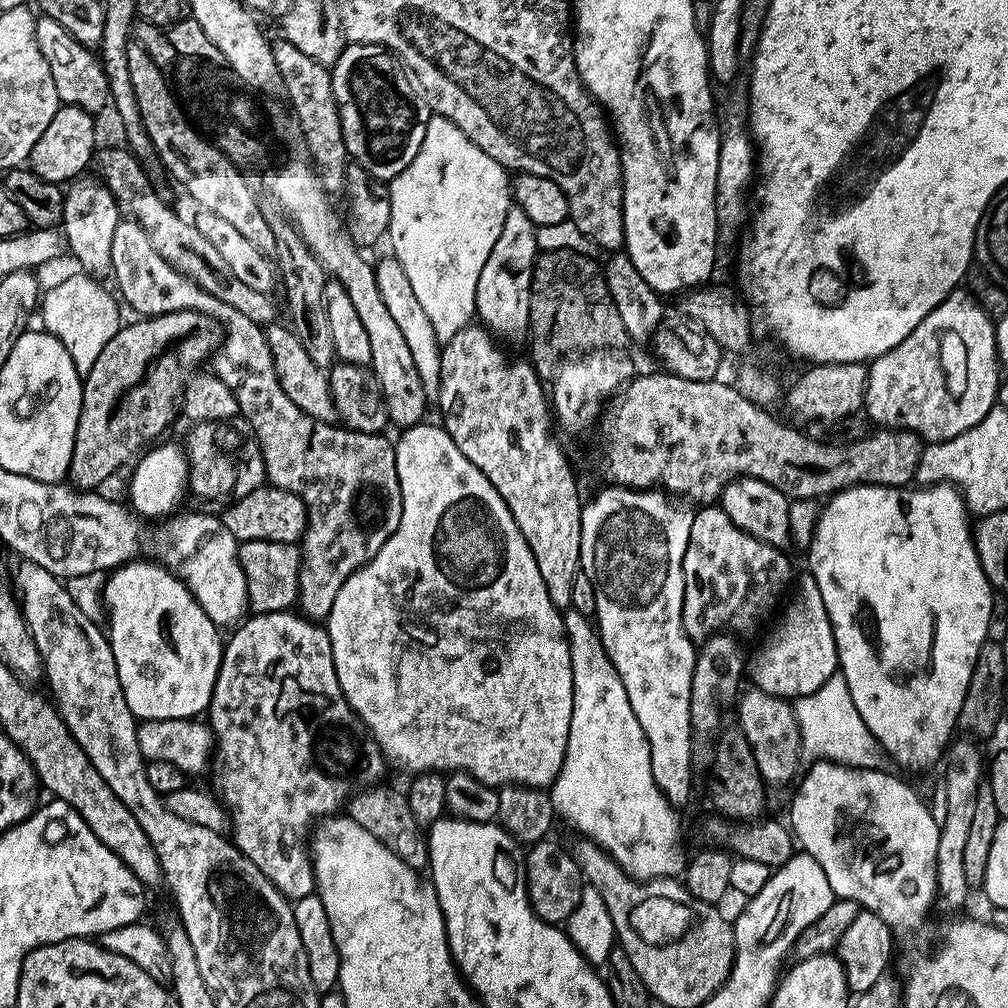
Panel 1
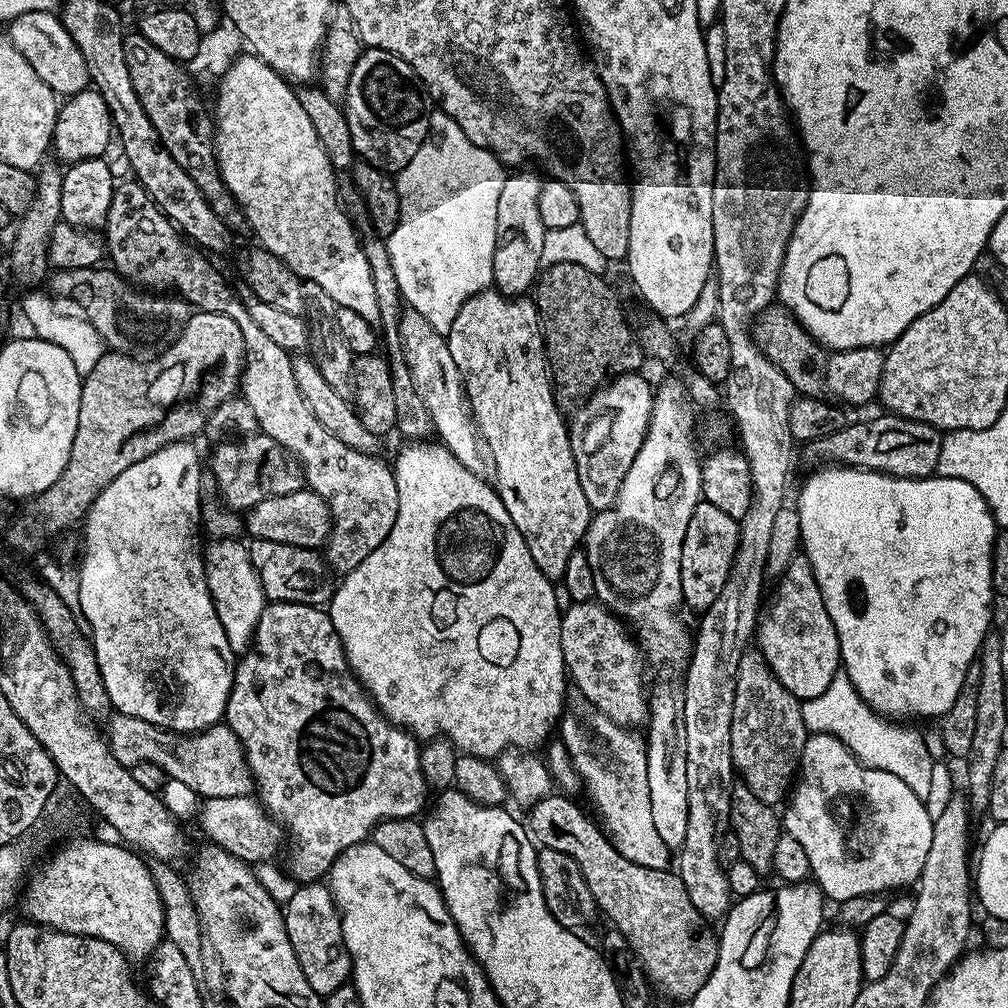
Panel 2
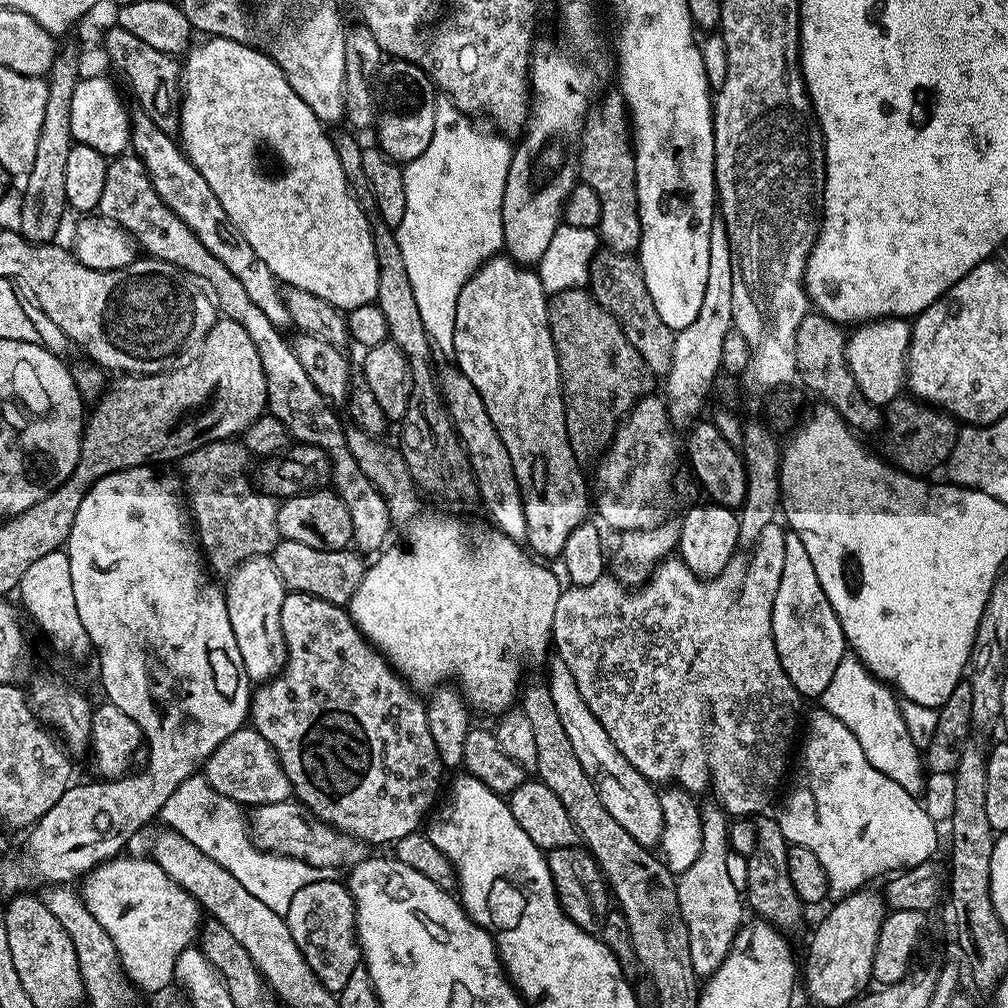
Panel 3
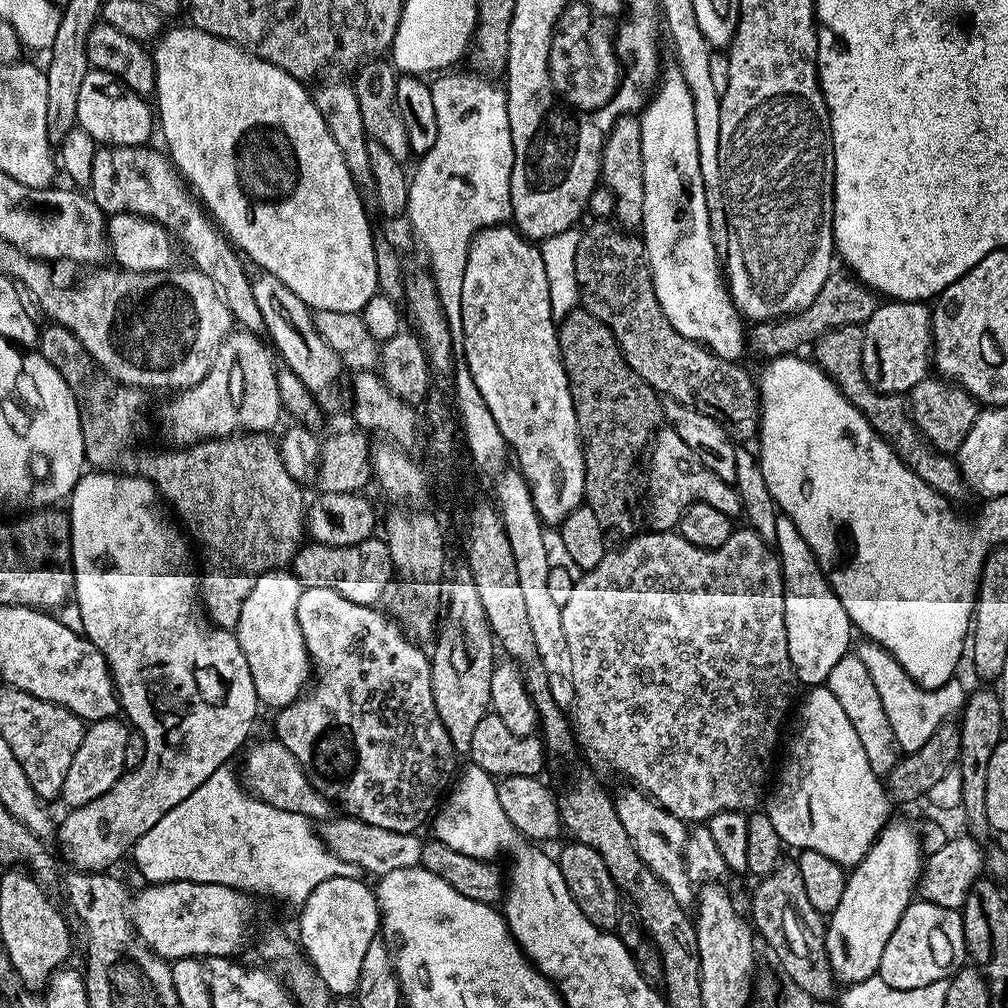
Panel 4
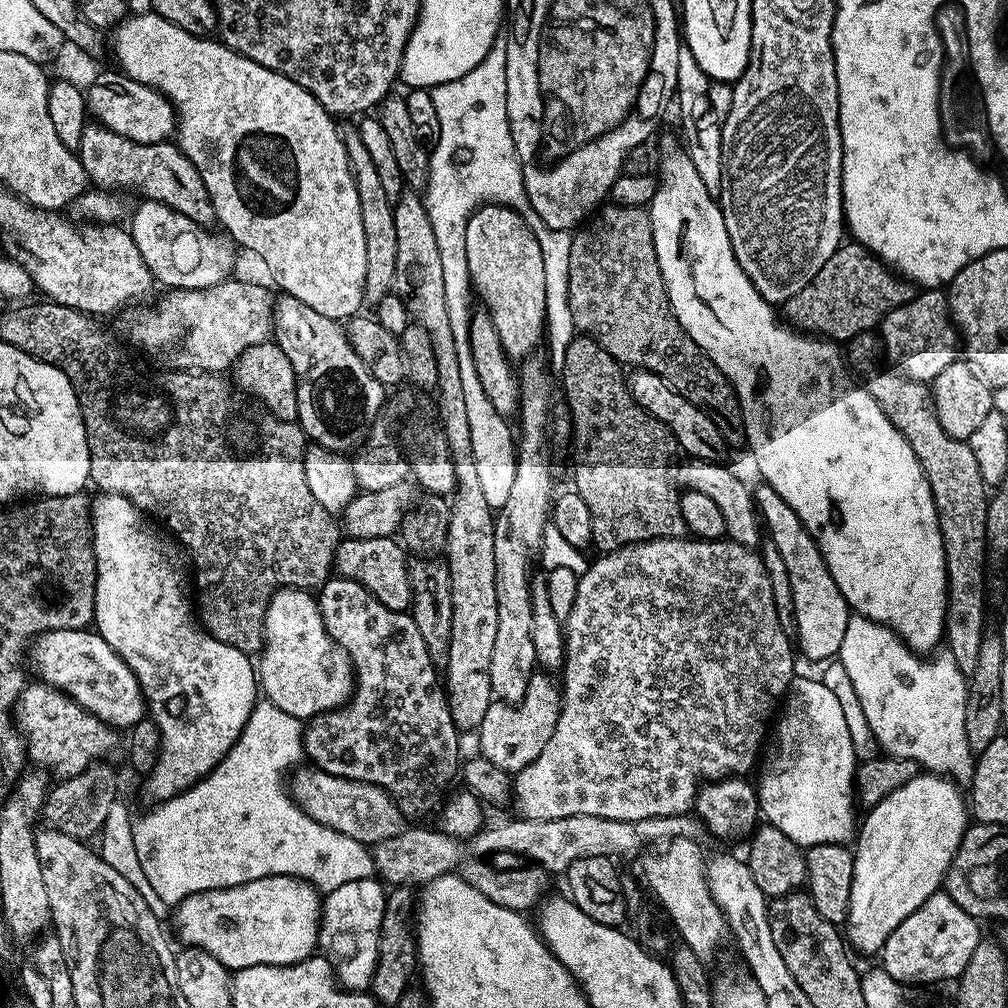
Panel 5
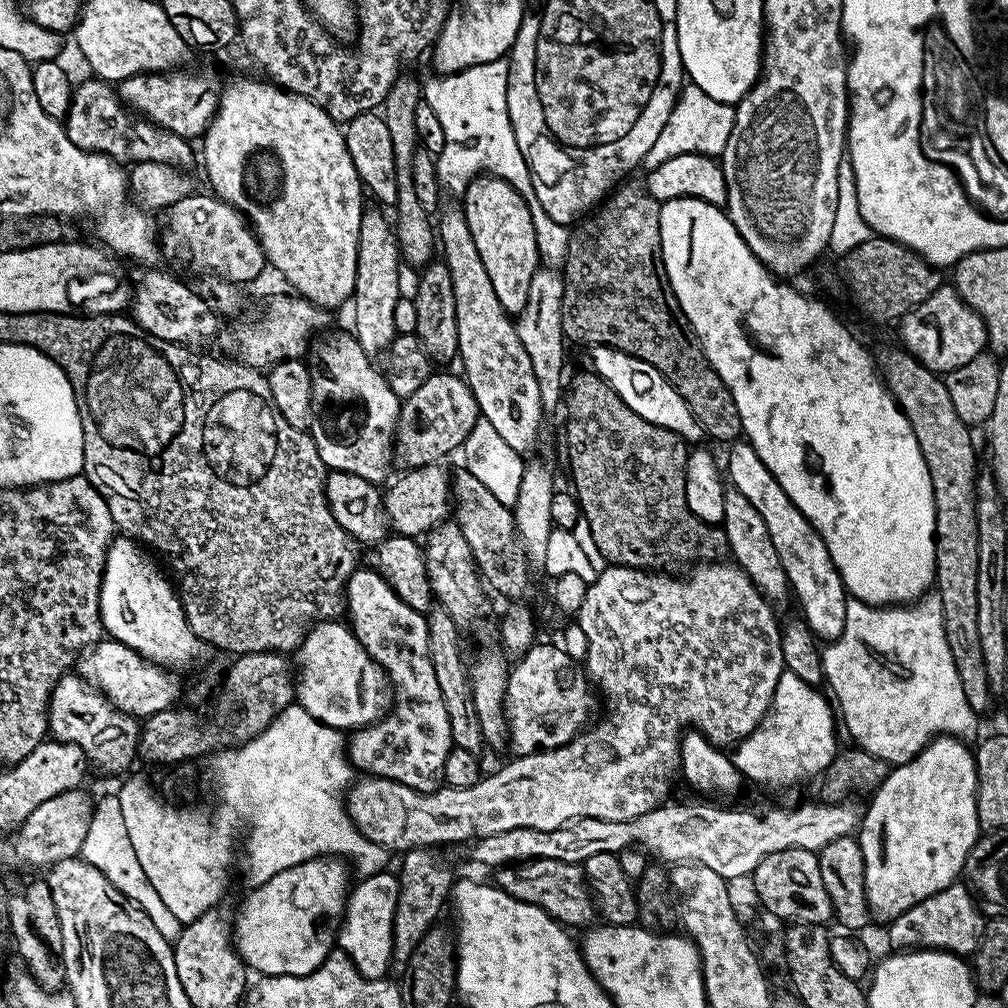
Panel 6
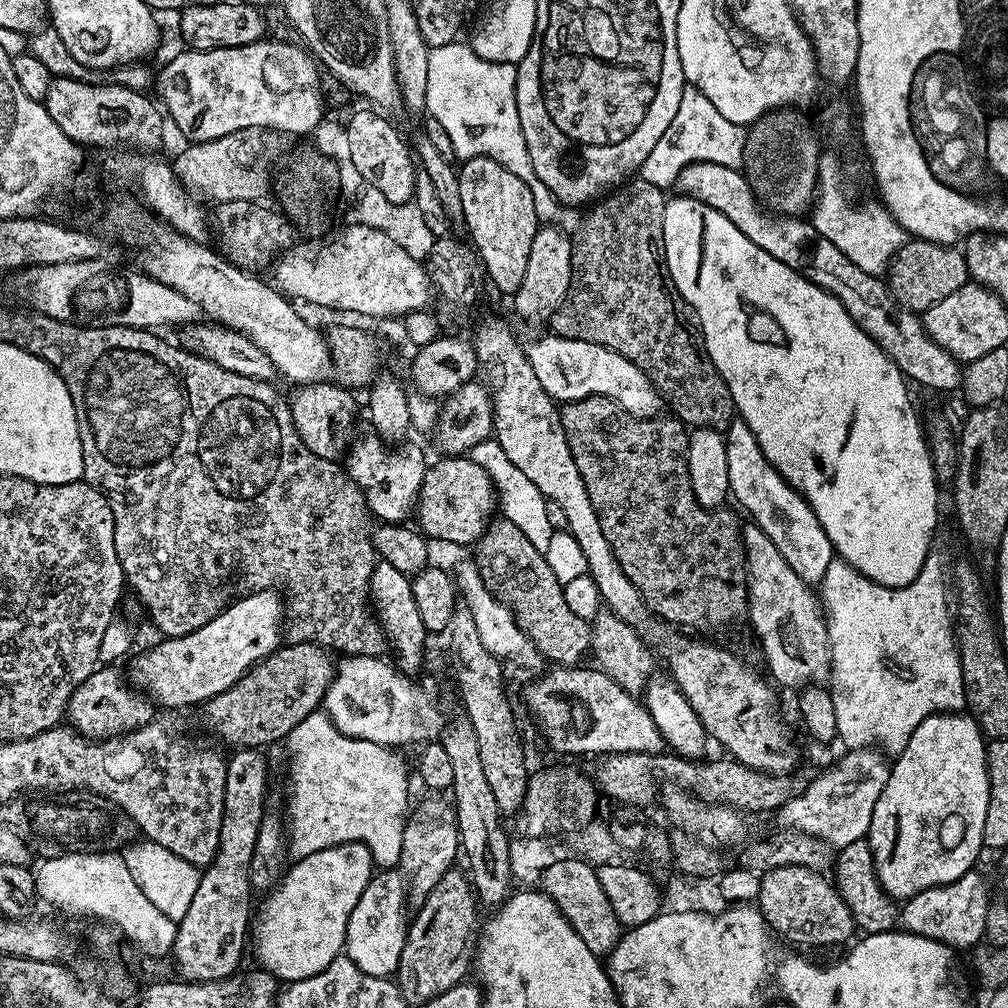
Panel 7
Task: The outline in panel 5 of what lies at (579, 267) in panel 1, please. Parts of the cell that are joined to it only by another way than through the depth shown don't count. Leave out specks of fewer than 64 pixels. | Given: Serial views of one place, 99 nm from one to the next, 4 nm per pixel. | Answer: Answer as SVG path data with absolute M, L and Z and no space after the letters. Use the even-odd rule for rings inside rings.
M577 334L566 351L564 396L568 399L572 440L572 476L576 479L574 491L582 496L590 510L593 523L591 543L597 553L617 552L628 544L647 540L675 540L688 532L680 509L680 492L674 483L672 431L662 421L654 419L645 408L638 406L628 388L625 369L594 338Z

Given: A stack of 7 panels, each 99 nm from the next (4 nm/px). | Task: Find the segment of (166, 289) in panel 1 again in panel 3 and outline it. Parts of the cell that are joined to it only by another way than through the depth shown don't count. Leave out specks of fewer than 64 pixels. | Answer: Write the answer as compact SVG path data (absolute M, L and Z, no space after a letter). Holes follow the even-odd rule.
M121 154L109 159L105 188L102 189L98 212L99 215L110 218L110 222L125 228L138 241L139 247L143 251L144 248L148 251L145 253L151 259L170 262L173 266L188 272L207 285L214 297L217 309L227 319L238 322L242 326L242 330L246 330L246 334L250 334L250 342L254 342L254 350L258 350L258 358L262 358L262 370L266 374L267 411L271 415L277 416L285 424L293 441L301 444L313 444L328 454L329 460L332 461L331 487L342 498L342 502L346 502L346 506L350 510L352 544L361 553L379 553L389 543L388 531L393 531L394 525L382 494L372 485L370 478L366 478L366 474L362 474L354 454L350 454L348 443L344 437L345 429L340 428L339 418L332 413L334 411L333 405L325 400L323 394L314 386L314 382L310 382L310 374L306 374L306 370L302 370L302 362L298 362L295 347L289 341L288 344L284 341L285 333L276 328L274 322L270 322L270 318L266 318L266 314L262 314L262 310L258 310L258 306L254 306L254 302L246 295L246 289L242 287L242 282L238 282L238 278L234 278L234 274L230 274L230 270L226 270L226 266L222 266L222 262L218 262L218 258L214 258L214 254L210 254L210 250L206 250L206 246L202 246L202 242L198 242L198 234L194 234L194 230L190 230L190 226L186 226L186 222L182 222L182 218L178 218L178 214L174 214L174 210L170 210L170 206L166 206L166 203L158 196L146 166L137 155Z

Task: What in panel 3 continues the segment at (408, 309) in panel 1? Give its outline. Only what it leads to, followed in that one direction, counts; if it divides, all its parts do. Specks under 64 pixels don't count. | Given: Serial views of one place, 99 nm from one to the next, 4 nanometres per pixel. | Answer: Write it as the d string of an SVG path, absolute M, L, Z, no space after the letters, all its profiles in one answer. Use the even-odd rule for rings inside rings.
M455 366L439 373L440 392L444 395L444 404L448 408L450 418L456 427L456 433L460 436L460 441L464 444L464 449L468 452L470 466L476 475L476 491L479 499L484 499L484 504L488 507L487 519L506 534L512 540L524 542L528 539L526 528L526 510L524 509L524 499L520 493L520 487L514 474L514 466L494 422L490 422L490 414L470 378L466 378Z

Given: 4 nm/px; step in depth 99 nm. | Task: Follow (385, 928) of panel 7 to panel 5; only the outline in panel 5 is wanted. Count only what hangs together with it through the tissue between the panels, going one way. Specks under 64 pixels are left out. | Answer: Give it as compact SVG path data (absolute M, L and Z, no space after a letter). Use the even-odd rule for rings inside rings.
M376 878L346 882L346 886L338 886L338 890L323 897L318 948L332 964L337 981L350 992L371 989L374 966L378 962L378 938L382 930L385 899L385 885Z

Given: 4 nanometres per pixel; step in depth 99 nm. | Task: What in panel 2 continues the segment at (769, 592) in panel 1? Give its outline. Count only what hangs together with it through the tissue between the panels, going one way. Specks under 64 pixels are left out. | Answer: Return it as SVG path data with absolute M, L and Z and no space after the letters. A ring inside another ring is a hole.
M701 502L690 514L690 526L686 526L686 538L682 538L682 594L683 603L703 610L710 607L714 598L722 594L730 566L734 562L736 547L740 541L740 525L730 514L722 514L718 506Z

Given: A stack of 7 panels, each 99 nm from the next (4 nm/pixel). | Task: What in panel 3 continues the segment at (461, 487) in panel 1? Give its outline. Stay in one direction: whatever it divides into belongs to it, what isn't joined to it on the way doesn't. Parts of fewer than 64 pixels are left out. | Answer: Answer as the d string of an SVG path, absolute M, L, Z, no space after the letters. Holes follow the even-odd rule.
M427 510L421 511L419 515L417 515L416 519L411 521L411 523L407 525L406 531L408 531L408 533L406 533L404 536L404 545L402 545L401 548L392 548L393 546L385 547L383 551L381 551L379 555L377 555L375 559L373 559L377 560L374 561L373 564L371 561L371 563L369 563L367 567L365 567L362 582L358 586L358 590L354 590L352 601L347 604L346 611L348 615L352 617L352 621L356 623L356 625L358 626L358 630L364 635L364 637L366 637L367 640L369 640L379 652L382 652L384 654L385 660L387 660L388 663L391 664L392 667L395 668L396 671L399 672L400 675L403 676L404 679L412 685L413 689L421 690L420 688L428 688L427 690L435 690L440 688L441 685L443 685L445 682L451 681L448 680L451 678L451 676L456 676L457 682L455 681L455 683L458 685L459 691L462 693L467 703L471 705L471 707L475 709L476 712L478 710L480 712L496 712L495 714L503 714L509 711L509 709L511 709L513 705L517 703L518 693L522 688L522 679L520 680L520 675L522 675L524 672L524 663L527 662L528 656L533 656L534 659L540 660L544 655L547 654L548 648L550 652L550 645L552 644L552 627L554 626L554 606L558 606L558 598L560 597L562 591L562 583L560 584L559 578L556 577L550 569L543 568L543 566L540 564L535 564L535 562L540 562L537 562L535 559L533 559L533 557L529 555L527 551L525 551L526 553L524 553L523 550L520 549L523 547L521 547L521 545L517 543L517 541L512 540L506 534L500 532L499 529L497 529L491 523L485 522L483 519L481 519L482 521L463 520L463 518L460 516L451 516L451 514L448 513L451 511L440 511L444 512L427 512Z

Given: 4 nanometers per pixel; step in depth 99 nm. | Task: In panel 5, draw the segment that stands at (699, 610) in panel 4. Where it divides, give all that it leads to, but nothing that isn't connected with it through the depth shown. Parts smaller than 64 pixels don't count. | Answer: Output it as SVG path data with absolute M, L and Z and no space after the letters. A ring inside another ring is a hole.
M727 538L647 540L641 544L628 544L617 552L605 552L595 558L597 560L592 560L585 572L578 576L576 597L567 609L566 655L562 669L564 680L562 679L562 699L556 729L554 734L550 734L550 742L542 746L542 754L538 754L534 762L530 762L524 767L524 771L515 773L514 776L515 787L528 791L515 793L514 800L517 800L519 815L526 819L538 820L596 815L604 819L633 821L659 816L683 816L693 811L698 785L701 782L744 778L749 775L747 772L752 767L752 771L757 767L770 721L792 687L793 641L778 620L770 578L767 577L766 567L760 560L759 551L742 546L738 542Z

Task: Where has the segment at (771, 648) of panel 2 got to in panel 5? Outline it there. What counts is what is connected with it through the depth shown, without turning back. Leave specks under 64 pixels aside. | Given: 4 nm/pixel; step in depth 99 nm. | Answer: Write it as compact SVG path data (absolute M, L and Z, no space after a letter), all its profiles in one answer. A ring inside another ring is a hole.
M760 482L757 485L754 488L754 499L766 536L778 546L790 576L796 615L794 640L798 645L799 655L801 652L808 660L831 661L842 646L842 634L846 634L850 615L848 603L842 598L838 582L834 582L814 538L806 530L806 526L802 526L798 514L794 514L794 510L790 510L790 506L786 506L786 502L778 498L778 494L774 494L769 484Z

